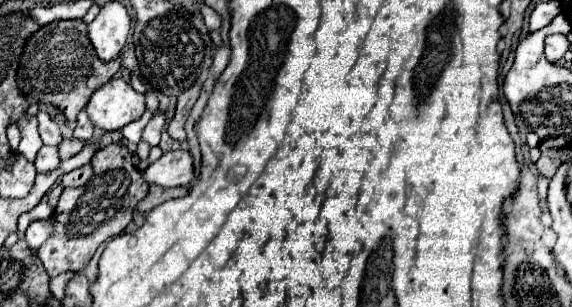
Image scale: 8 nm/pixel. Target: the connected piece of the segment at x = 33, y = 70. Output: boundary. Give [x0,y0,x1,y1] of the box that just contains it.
[16,21,120,121]

